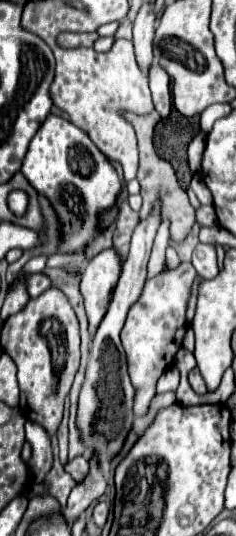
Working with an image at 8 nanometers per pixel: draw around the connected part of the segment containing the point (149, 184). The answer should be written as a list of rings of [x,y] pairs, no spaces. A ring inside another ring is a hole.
[[[125,111],[123,117],[133,125],[135,133],[137,133],[137,141],[139,141],[139,171],[137,171],[137,181],[141,185],[143,203],[151,203],[151,207],[153,207],[153,203],[157,199],[161,199],[161,217],[171,217],[171,239],[173,241],[181,241],[191,231],[191,227],[195,223],[195,209],[189,203],[189,197],[187,197],[185,189],[179,185],[171,163],[167,163],[165,159],[161,159],[155,153],[155,147],[153,147],[153,129],[155,129],[155,125],[159,121],[159,115],[155,115],[155,111],[147,113],[147,115],[131,115],[129,111]]]

